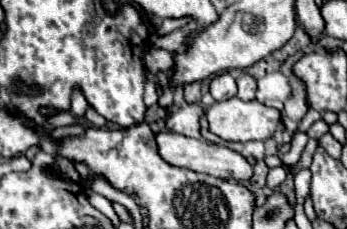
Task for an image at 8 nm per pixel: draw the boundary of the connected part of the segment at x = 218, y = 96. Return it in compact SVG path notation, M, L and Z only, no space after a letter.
M223 72L211 80L211 96L215 100L229 100L237 94L237 84L229 72Z

